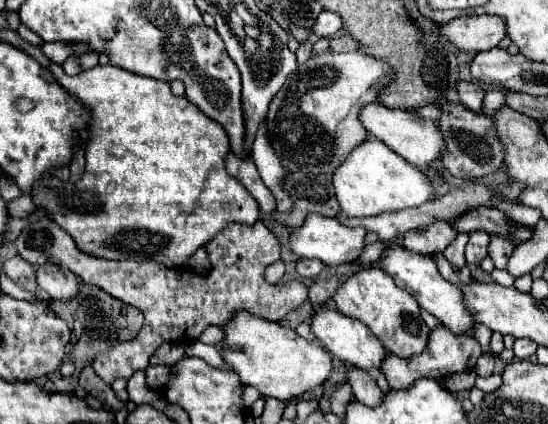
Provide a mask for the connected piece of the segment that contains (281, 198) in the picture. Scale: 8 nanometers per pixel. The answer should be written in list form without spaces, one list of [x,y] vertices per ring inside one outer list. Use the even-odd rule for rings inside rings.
[[[262,121],[262,127],[258,129],[250,157],[254,159],[264,185],[276,197],[276,209],[290,211],[290,195],[282,191],[282,179],[286,179],[288,171],[286,167],[282,167],[282,161],[278,161],[278,155],[274,155],[274,147],[270,147],[270,139],[266,139],[266,121]]]

